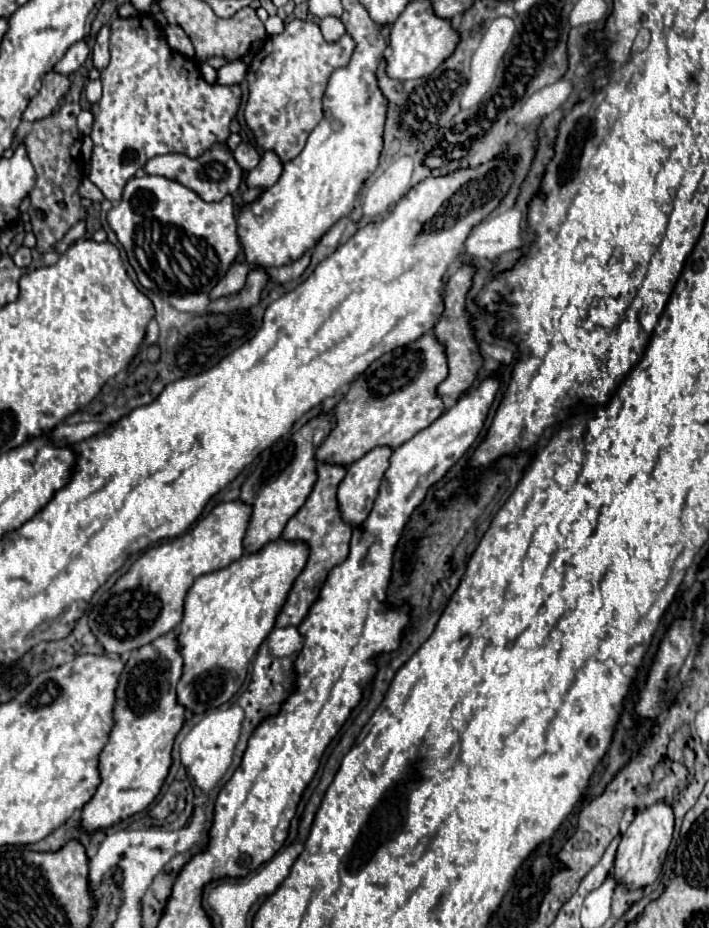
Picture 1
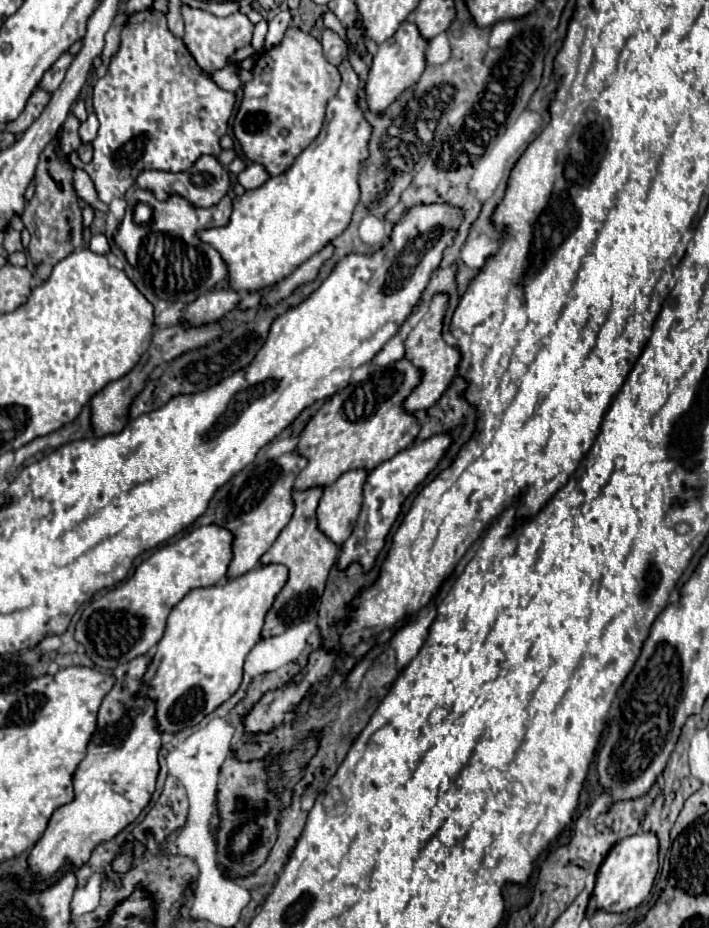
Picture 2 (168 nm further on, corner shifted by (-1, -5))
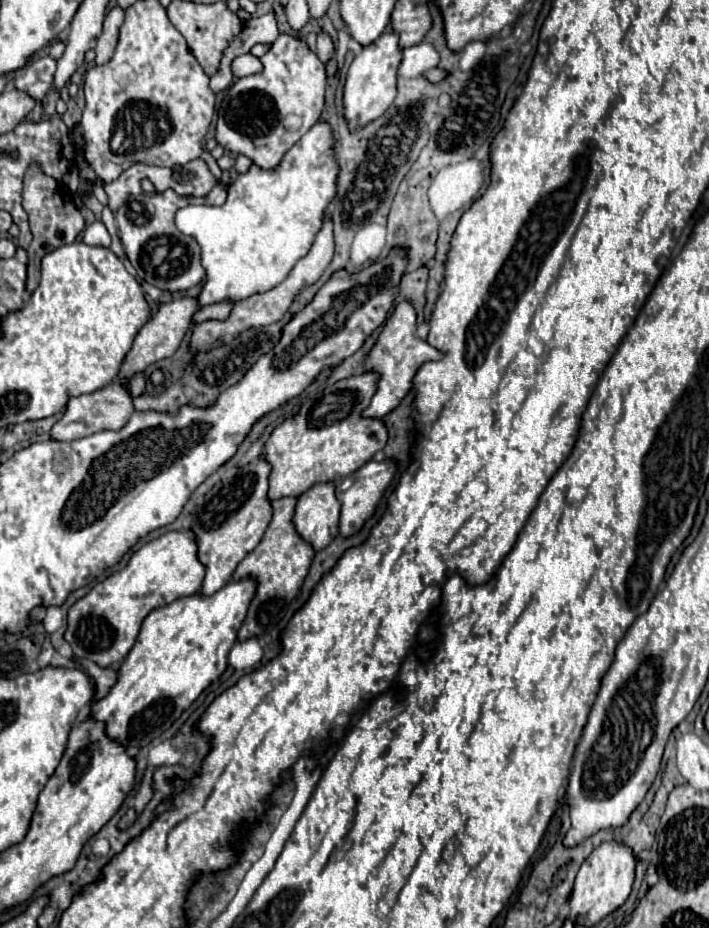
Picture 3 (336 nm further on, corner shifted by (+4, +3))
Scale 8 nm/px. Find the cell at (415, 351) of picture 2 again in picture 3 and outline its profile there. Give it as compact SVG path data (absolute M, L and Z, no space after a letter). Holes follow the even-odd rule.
M407 300L399 302L393 316L389 316L389 320L385 322L383 332L379 334L379 342L373 346L371 354L367 356L367 368L379 372L381 380L379 380L379 386L377 386L377 394L373 396L369 408L363 412L363 416L383 418L391 410L395 410L401 404L401 400L413 390L413 378L415 378L419 366L423 366L425 362L439 360L439 358L443 358L443 352L435 350L427 340L417 336L415 306Z

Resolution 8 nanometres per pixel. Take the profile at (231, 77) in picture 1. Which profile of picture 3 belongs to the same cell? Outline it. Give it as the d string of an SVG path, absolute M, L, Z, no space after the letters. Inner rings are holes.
M243 54L243 56L239 56L239 58L233 60L233 66L231 68L233 68L233 74L237 78L243 78L243 76L251 76L251 74L259 72L263 68L263 64L253 54Z

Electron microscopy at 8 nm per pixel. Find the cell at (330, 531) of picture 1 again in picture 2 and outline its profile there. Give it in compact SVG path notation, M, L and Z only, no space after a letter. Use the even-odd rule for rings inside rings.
M310 488L304 492L294 492L294 514L290 522L284 526L272 548L260 558L260 564L284 564L288 568L288 580L284 588L274 598L272 608L266 614L266 622L262 628L262 638L270 638L276 634L282 634L294 624L300 622L312 622L318 616L320 608L320 596L326 586L326 578L330 568L336 564L338 558L338 546L330 542L318 528L316 522L316 506L320 500L322 488Z

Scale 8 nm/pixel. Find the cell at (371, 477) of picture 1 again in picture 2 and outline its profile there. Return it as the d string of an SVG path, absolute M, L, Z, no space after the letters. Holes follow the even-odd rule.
M350 470L332 486L322 490L322 498L316 508L318 528L336 546L342 546L348 534L352 534L352 526L356 526L362 502L362 484L366 476L368 472L364 470Z

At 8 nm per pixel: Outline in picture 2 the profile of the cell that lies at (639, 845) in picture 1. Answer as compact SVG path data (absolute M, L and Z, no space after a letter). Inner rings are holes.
M642 832L620 840L598 868L594 884L594 900L598 910L606 912L628 912L636 908L652 890L658 872L658 838L652 832Z

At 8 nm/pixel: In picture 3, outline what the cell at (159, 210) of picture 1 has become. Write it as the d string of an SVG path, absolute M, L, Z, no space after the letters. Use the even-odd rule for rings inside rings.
M217 184L213 192L205 198L185 198L175 194L173 190L167 190L165 194L157 196L135 196L127 198L125 204L115 212L117 224L119 224L119 236L123 242L123 248L127 252L129 262L133 268L143 276L145 282L159 290L169 292L181 292L189 290L203 282L205 270L201 266L201 250L197 242L191 236L183 236L175 226L175 212L189 204L209 204L209 206L221 206L227 198L227 186ZM133 202L133 206L131 206Z

